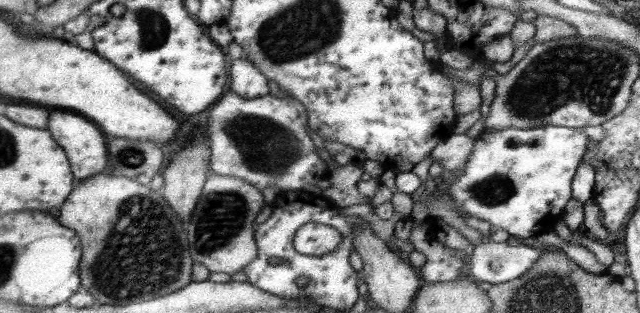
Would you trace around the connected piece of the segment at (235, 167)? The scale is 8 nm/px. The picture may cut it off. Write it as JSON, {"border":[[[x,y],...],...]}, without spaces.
{"border":[[[228,91],[225,92],[223,97],[220,98],[220,101],[216,103],[214,107],[209,109],[210,121],[208,121],[208,125],[205,125],[205,131],[207,134],[207,144],[211,148],[209,167],[211,168],[213,174],[218,176],[236,177],[240,180],[244,180],[244,182],[248,184],[255,185],[256,189],[259,189],[259,191],[262,191],[267,187],[277,187],[278,190],[280,190],[280,193],[289,193],[291,195],[302,191],[304,184],[316,186],[316,181],[322,180],[322,177],[320,177],[320,179],[316,179],[316,165],[318,165],[318,171],[320,171],[320,175],[324,175],[322,171],[324,171],[325,165],[322,165],[322,161],[320,161],[320,159],[316,159],[316,149],[314,149],[314,145],[312,145],[312,141],[310,141],[310,137],[308,137],[308,133],[306,133],[307,110],[298,100],[295,100],[289,95],[286,95],[283,98],[278,98],[270,94],[266,94],[262,97],[254,99],[244,99],[242,96],[236,95],[232,91]]]}

